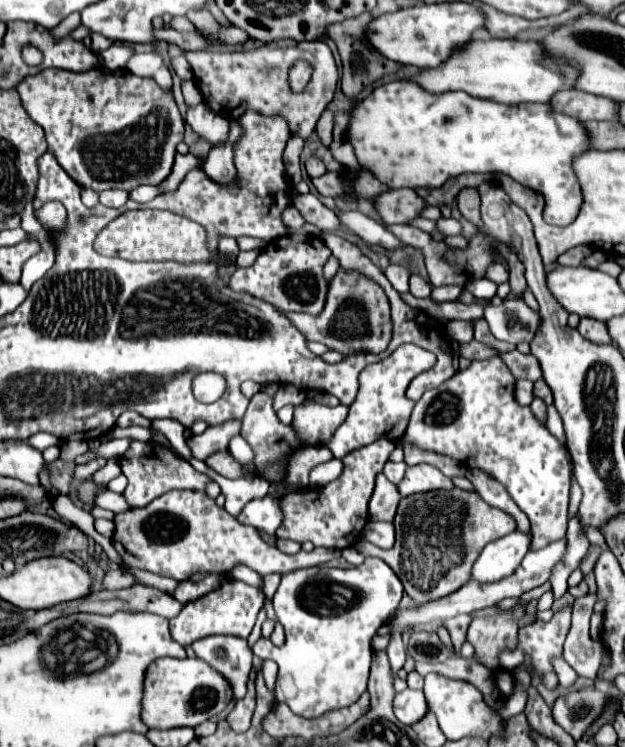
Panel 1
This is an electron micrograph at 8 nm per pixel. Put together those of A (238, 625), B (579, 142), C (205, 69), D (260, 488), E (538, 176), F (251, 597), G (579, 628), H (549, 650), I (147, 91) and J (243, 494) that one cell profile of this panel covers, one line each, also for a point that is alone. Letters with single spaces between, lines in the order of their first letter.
A F
B E
C
D J
G
H
I

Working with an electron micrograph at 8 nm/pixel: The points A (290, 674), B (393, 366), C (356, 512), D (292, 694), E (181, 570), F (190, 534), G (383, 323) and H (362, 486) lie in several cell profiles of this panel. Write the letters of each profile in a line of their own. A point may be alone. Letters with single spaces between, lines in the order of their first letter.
A D
B
C H
E F
G

